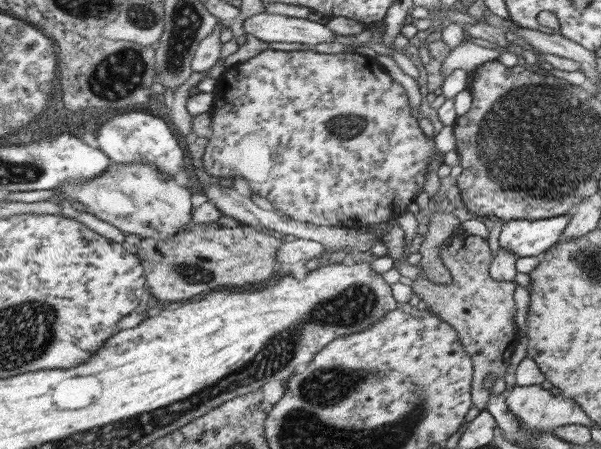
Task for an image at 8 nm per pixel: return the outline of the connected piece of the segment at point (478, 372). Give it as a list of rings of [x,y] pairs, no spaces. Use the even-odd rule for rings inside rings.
[[[455,233],[449,235],[441,244],[439,244],[439,252],[437,256],[441,264],[447,268],[451,276],[450,284],[439,284],[429,281],[427,278],[418,278],[412,280],[411,290],[420,299],[421,308],[428,310],[433,316],[440,318],[446,322],[451,328],[455,329],[459,342],[469,356],[472,362],[472,383],[470,392],[470,401],[472,406],[477,410],[483,411],[486,408],[486,402],[489,398],[491,389],[482,388],[483,380],[487,376],[492,376],[492,380],[498,376],[503,376],[507,372],[509,366],[509,358],[517,343],[517,328],[512,321],[515,314],[515,303],[513,303],[513,290],[515,290],[516,282],[513,281],[496,281],[493,280],[488,273],[488,266],[492,261],[491,253],[488,248],[487,241],[477,235],[463,233]]]

